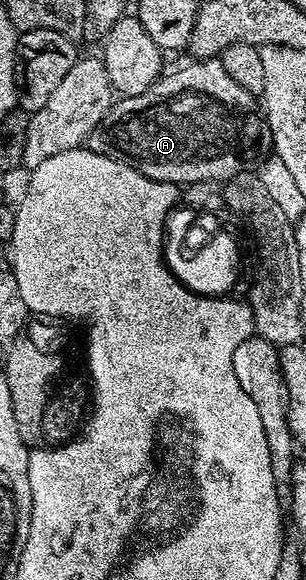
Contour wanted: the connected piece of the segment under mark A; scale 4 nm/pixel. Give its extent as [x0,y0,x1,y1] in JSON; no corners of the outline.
[100,57,270,184]

